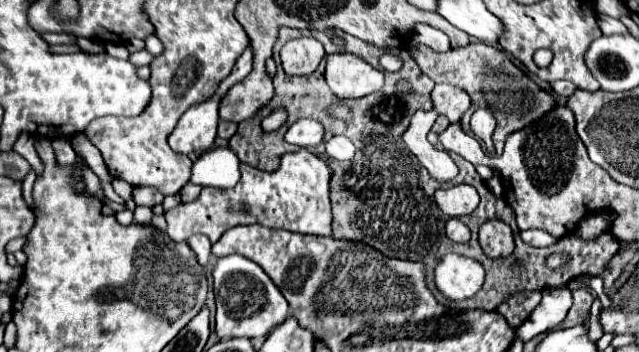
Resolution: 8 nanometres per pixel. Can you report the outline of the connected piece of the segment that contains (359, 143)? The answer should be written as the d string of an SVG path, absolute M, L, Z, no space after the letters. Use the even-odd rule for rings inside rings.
M284 27L280 31L278 43L274 45L274 59L276 59L276 65L278 65L278 73L274 77L274 91L276 93L274 93L272 101L254 119L238 125L236 135L230 139L230 149L238 155L238 159L242 163L248 163L248 165L252 165L256 169L262 169L262 171L276 171L282 155L286 151L296 151L298 149L296 145L288 145L284 141L284 133L300 117L312 117L312 119L320 121L322 125L332 125L334 135L336 133L346 135L356 145L358 151L356 151L354 159L348 161L348 163L332 161L332 185L330 185L332 187L332 191L330 191L332 193L330 195L332 197L332 215L334 215L332 237L368 243L368 245L376 247L378 251L382 251L386 257L424 261L426 263L426 273L428 273L426 281L428 281L430 291L434 293L434 297L440 303L444 303L444 305L448 305L456 311L464 311L464 309L494 311L502 301L506 301L514 293L544 291L544 289L550 289L550 287L562 287L562 285L570 283L572 279L576 279L584 273L600 275L608 267L610 259L618 253L618 241L610 233L600 235L598 239L594 239L594 243L584 243L582 239L578 239L574 235L568 235L568 237L562 239L562 243L556 243L554 247L535 248L527 245L522 239L518 239L520 231L516 227L512 207L504 199L496 199L488 191L488 187L484 185L480 175L476 173L474 165L468 163L464 157L452 153L452 151L448 151L448 153L450 153L450 157L454 159L454 163L458 165L460 171L454 179L446 181L444 187L448 189L448 187L458 185L458 183L468 183L468 185L478 189L480 205L474 211L472 239L466 245L458 245L456 241L450 241L444 235L444 217L440 217L442 213L440 213L438 205L434 203L432 177L428 177L426 167L420 165L420 161L408 151L406 143L402 141L402 135L408 129L410 117L416 113L416 109L424 109L424 111L432 109L430 91L434 87L434 81L430 81L428 75L424 75L420 71L420 67L414 63L414 59L408 55L406 49L390 49L390 53L394 53L402 59L400 73L384 71L386 85L384 85L382 91L374 93L372 97L362 97L362 99L354 99L354 101L340 101L340 99L336 99L336 95L328 89L328 85L324 81L324 63L320 65L320 69L316 69L312 75L306 75L306 77L292 77L292 75L286 75L282 71L280 49L292 37L294 37L292 29ZM398 77L406 77L412 83L414 93L410 93L410 95L394 93L392 95L392 79L398 79ZM334 103L348 105L348 109L352 113L352 119L348 123L332 119L328 115L328 107L334 105ZM276 107L286 109L288 119L280 129L276 129L272 133L266 133L260 127L260 119L270 115ZM488 219L502 219L512 227L514 237L516 237L516 251L508 259L490 259L488 255L484 255L484 251L478 243L478 227ZM440 253L462 253L462 255L472 257L472 259L476 259L484 265L486 281L474 297L470 297L466 301L448 301L446 297L440 295L440 291L436 289L436 283L434 283L434 267L440 261ZM552 253L568 253L570 259L568 259L568 263L560 265L558 269L548 271L544 261ZM548 273L550 273L550 277L548 277ZM520 277L526 279L528 283L532 283L532 287L520 287Z

